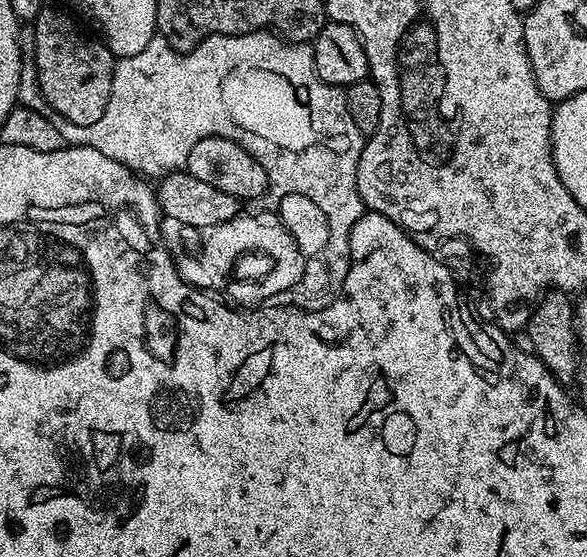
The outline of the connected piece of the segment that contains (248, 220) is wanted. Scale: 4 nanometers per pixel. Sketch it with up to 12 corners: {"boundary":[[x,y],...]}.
{"boundary":[[273,210],[203,228],[200,263],[223,280],[265,251],[276,285],[295,288],[307,262]]}

